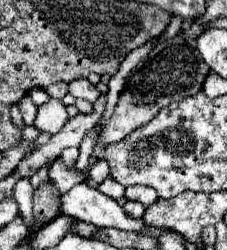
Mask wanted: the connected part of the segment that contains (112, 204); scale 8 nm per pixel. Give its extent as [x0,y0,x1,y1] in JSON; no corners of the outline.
[62,182,150,234]

